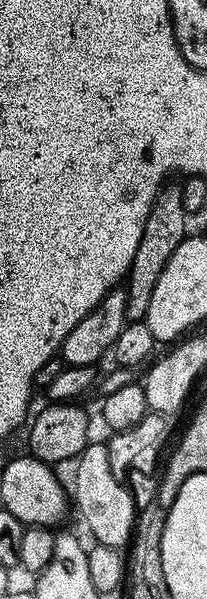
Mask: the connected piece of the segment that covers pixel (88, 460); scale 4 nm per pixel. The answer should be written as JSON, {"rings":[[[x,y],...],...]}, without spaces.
{"rings":[[[89,442],[82,450],[82,454],[76,457],[74,467],[76,473],[72,476],[70,492],[74,497],[74,508],[80,511],[89,534],[93,536],[91,539],[97,544],[123,549],[124,543],[132,536],[132,527],[134,529],[137,527],[138,504],[132,501],[132,496],[128,493],[129,485],[123,480],[114,478],[114,473],[110,471],[107,443]]]}

